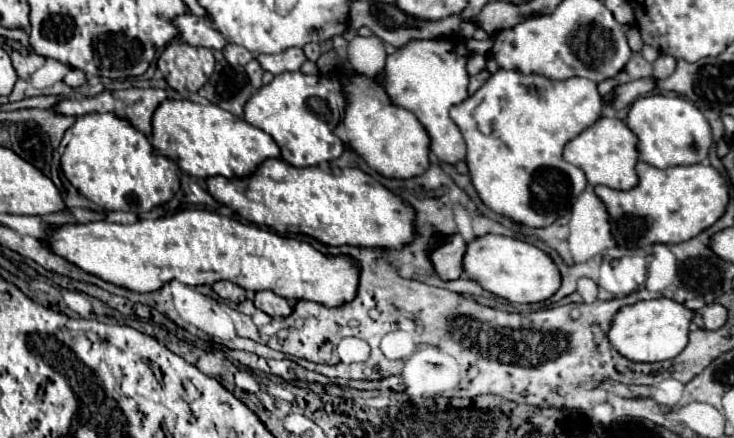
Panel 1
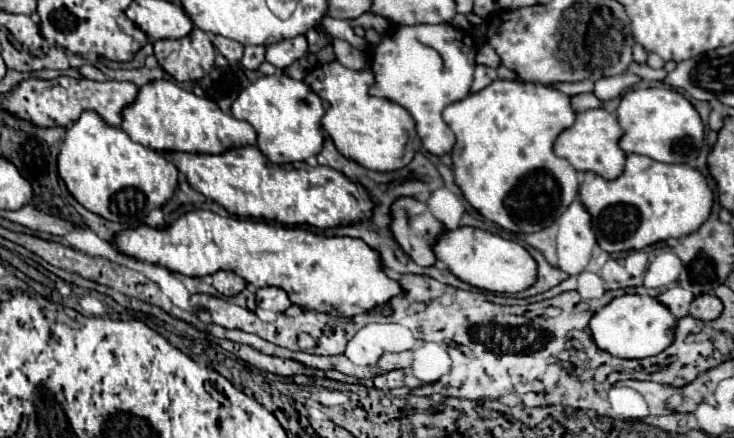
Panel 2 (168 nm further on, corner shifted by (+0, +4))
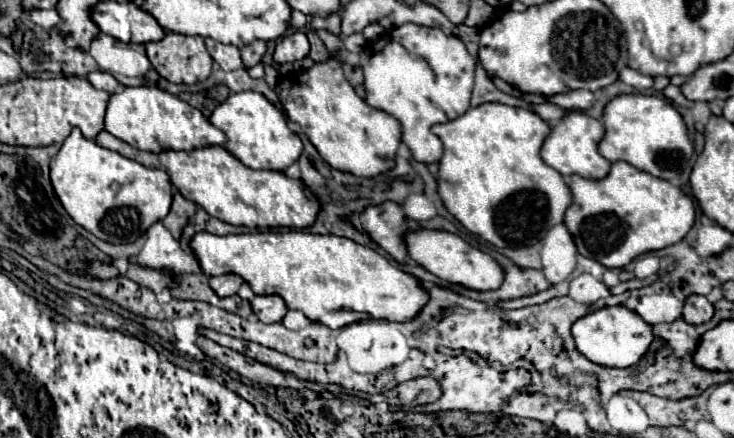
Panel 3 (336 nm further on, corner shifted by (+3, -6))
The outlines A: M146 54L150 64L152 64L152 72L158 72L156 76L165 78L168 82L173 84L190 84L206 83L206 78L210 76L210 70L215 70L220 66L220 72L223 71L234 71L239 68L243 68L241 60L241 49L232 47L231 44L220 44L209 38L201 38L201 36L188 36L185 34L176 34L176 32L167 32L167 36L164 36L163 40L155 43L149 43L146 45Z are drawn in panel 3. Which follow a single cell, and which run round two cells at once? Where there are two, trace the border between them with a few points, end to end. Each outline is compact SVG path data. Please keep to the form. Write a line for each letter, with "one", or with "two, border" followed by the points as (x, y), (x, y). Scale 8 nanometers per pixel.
A: two, border (205, 39), (205, 47), (214, 66)

